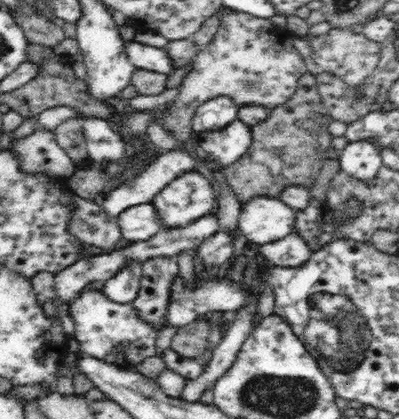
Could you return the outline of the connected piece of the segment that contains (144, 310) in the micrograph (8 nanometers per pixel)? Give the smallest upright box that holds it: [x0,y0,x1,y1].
[132,257,178,332]

